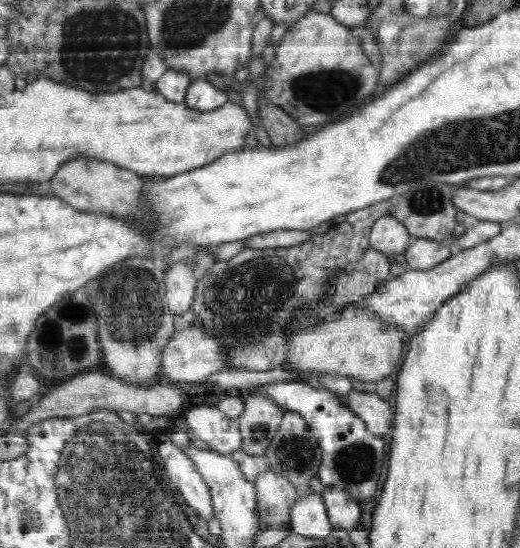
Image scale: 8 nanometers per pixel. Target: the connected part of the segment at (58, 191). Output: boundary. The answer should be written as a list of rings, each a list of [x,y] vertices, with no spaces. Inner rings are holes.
[[[75,156],[59,166],[59,170],[49,182],[49,187],[53,194],[65,200],[67,204],[74,205],[78,210],[111,213],[119,217],[136,217],[137,210],[140,210],[139,194],[143,192],[145,180],[147,177],[111,162]]]

